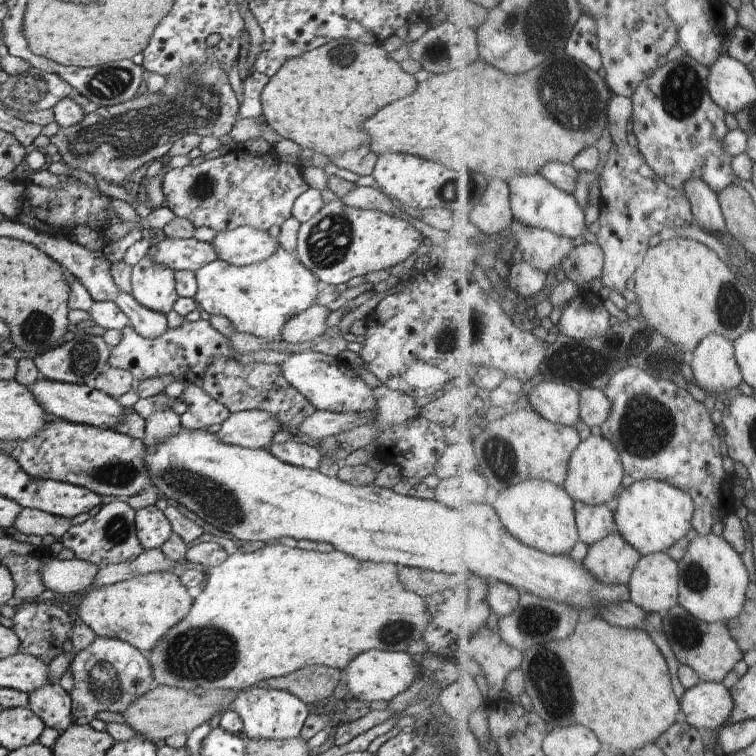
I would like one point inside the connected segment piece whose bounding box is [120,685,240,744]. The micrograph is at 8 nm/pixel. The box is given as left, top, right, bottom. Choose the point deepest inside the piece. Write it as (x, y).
(162, 712)

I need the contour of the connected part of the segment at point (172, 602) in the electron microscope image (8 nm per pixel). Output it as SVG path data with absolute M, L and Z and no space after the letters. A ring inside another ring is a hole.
M156 571L132 577L127 581L120 581L110 586L96 585L81 598L76 612L83 622L94 630L98 637L112 637L125 640L147 655L159 641L159 638L162 638L171 626L180 622L188 614L193 598L190 597L187 589L181 583L179 573Z

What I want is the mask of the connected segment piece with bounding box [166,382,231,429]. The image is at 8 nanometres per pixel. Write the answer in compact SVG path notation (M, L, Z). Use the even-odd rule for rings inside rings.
M198 382L184 385L180 396L166 409L179 412L182 427L207 429L211 424L222 424L230 416L228 408L212 398Z

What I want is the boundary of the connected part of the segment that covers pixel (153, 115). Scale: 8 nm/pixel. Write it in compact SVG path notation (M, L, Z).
M206 62L192 69L185 69L184 73L185 76L166 77L166 85L161 94L138 95L125 103L88 111L78 124L68 128L60 127L56 134L49 137L49 142L58 148L57 152L62 155L62 161L70 168L85 170L94 177L101 176L110 184L128 186L132 184L127 182L126 178L139 167L152 160L165 160L176 139L184 138L187 134L215 135L217 139L224 138L224 134L229 134L232 125L238 120L236 115L239 111L239 103L232 95L224 66Z

